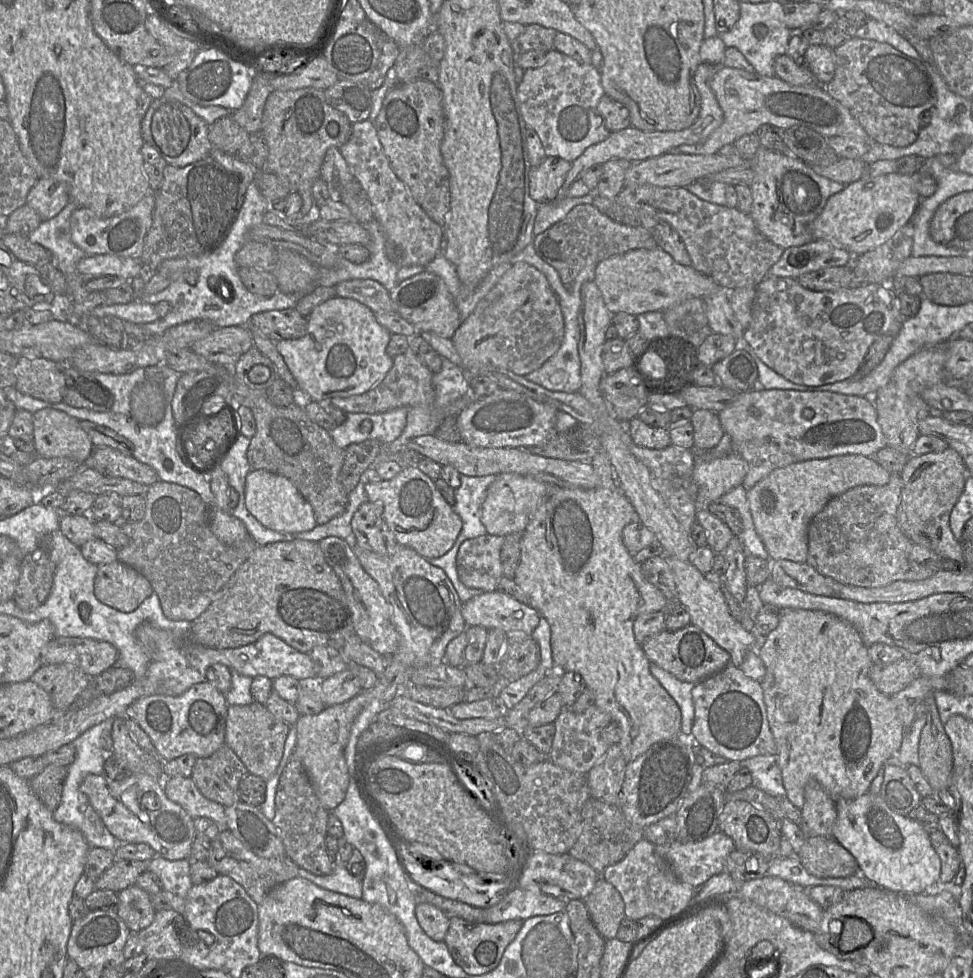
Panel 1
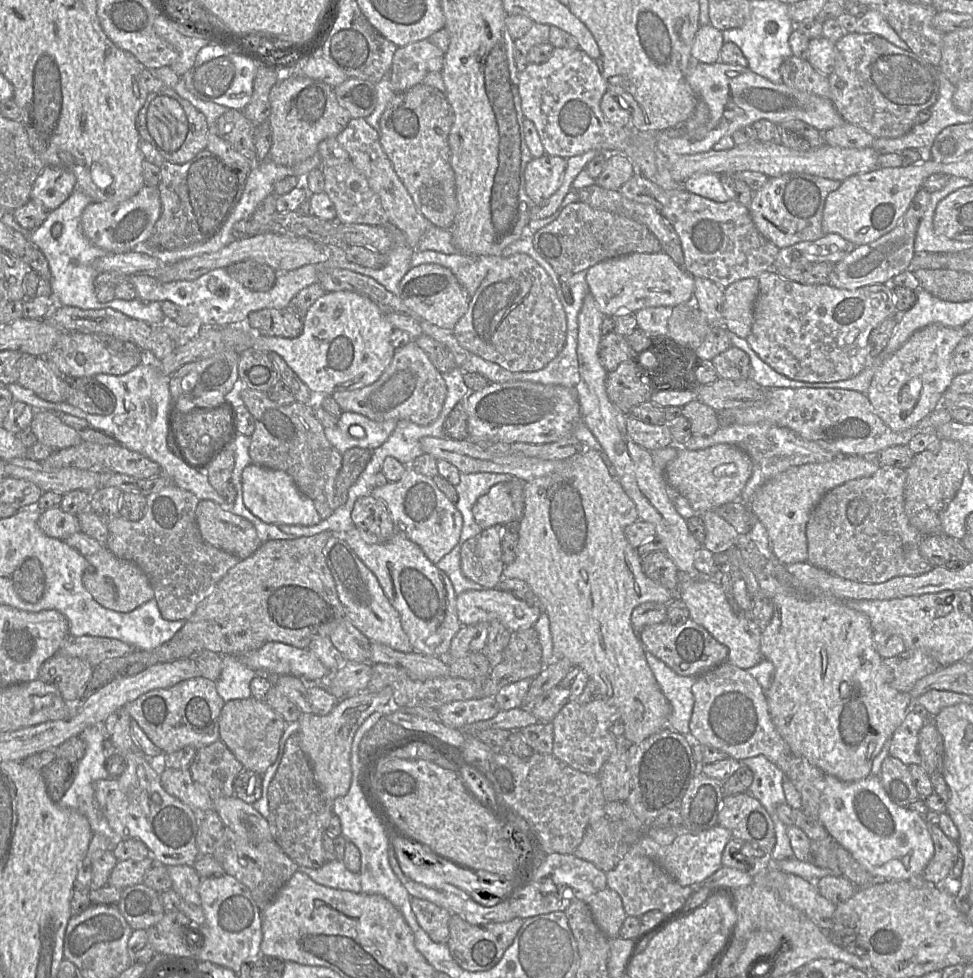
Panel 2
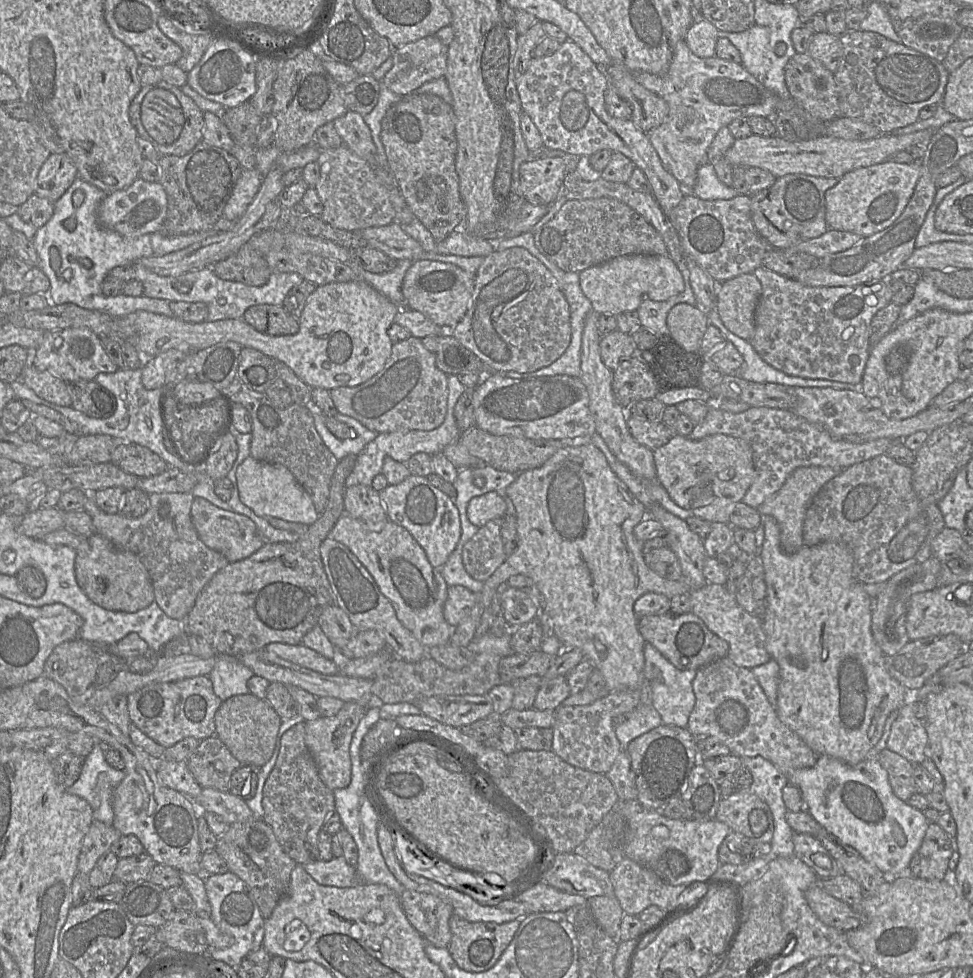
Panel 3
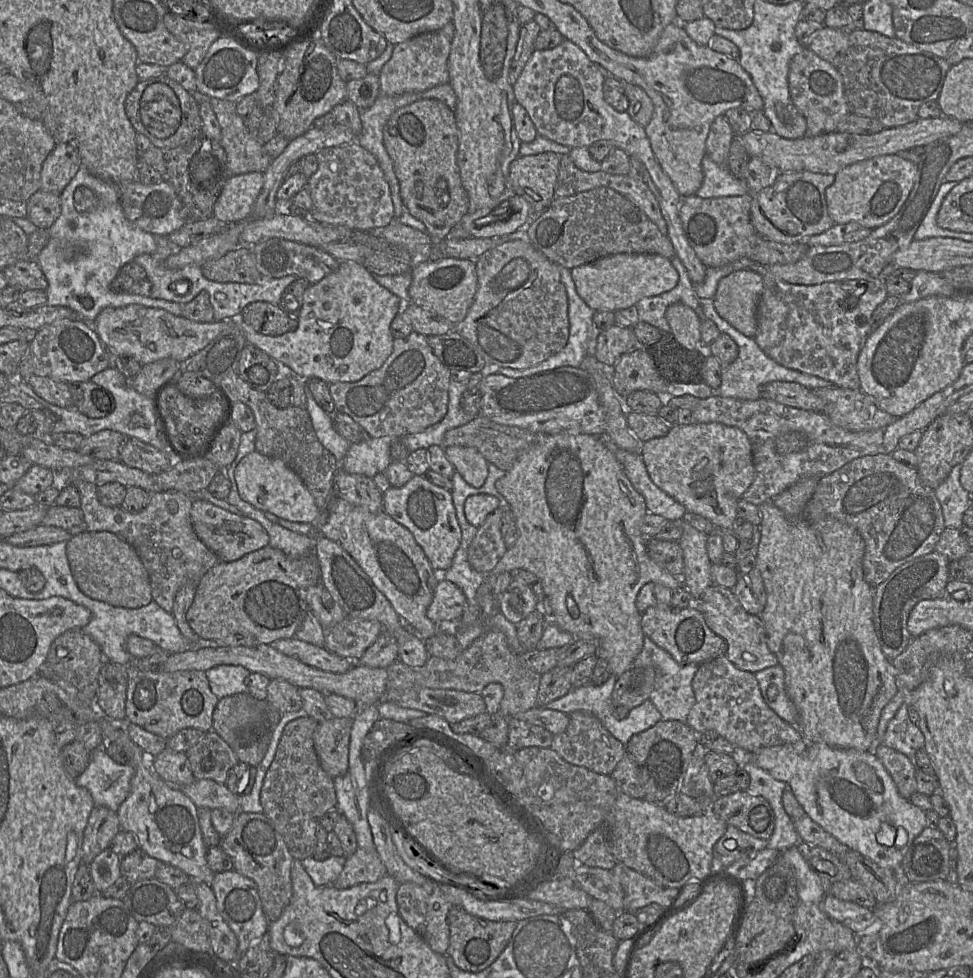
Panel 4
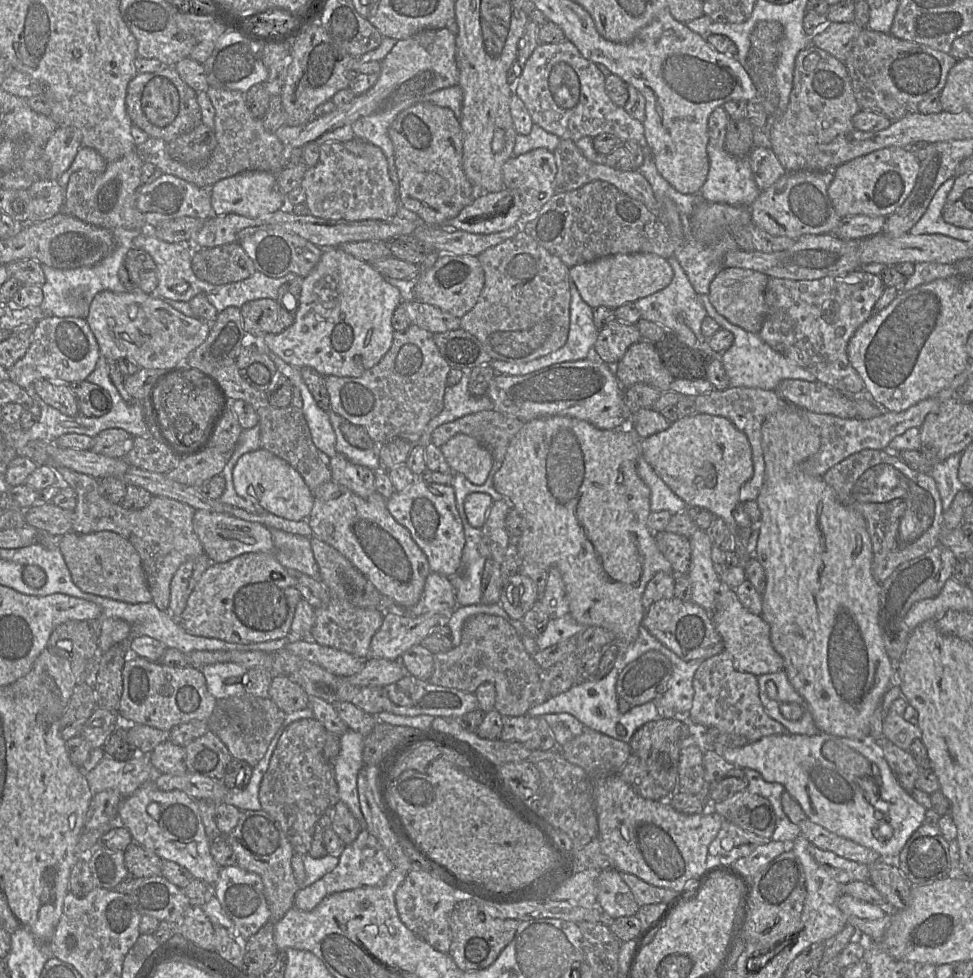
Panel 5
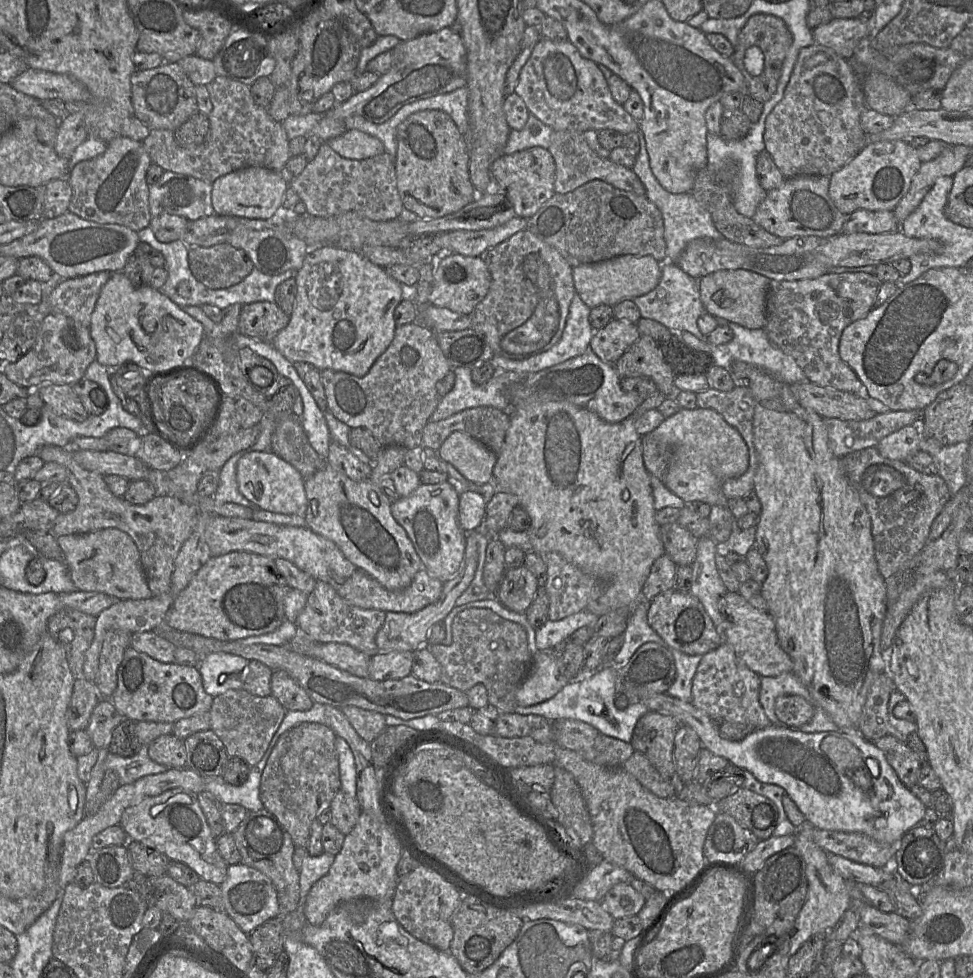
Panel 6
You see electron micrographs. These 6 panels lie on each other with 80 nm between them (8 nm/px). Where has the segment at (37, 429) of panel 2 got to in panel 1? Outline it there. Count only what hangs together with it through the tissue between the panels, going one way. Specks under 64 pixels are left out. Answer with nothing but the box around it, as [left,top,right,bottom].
[33,408,94,463]

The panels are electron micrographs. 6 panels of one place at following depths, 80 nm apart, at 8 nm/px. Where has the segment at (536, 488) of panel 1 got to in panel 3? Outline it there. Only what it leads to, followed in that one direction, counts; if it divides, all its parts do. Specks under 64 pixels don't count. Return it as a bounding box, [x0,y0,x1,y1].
[467,491,507,528]

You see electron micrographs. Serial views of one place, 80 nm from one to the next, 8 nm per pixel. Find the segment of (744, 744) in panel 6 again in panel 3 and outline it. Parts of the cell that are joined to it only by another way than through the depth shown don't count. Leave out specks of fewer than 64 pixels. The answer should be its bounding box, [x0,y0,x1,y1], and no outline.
[787,755,929,881]

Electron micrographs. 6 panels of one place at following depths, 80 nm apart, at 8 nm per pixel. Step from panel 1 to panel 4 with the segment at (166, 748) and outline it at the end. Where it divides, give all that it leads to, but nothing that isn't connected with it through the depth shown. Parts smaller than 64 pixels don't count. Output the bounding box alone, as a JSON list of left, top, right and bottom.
[126,666,219,739]

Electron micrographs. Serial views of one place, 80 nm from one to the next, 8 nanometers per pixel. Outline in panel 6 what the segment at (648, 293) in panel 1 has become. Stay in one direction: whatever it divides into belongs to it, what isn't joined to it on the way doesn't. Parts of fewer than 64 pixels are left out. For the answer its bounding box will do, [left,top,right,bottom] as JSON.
[572,255,662,308]

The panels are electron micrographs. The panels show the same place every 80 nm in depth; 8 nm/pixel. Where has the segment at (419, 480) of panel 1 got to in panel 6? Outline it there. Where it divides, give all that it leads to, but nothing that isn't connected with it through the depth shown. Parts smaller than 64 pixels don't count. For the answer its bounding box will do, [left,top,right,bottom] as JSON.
[391,483,466,583]

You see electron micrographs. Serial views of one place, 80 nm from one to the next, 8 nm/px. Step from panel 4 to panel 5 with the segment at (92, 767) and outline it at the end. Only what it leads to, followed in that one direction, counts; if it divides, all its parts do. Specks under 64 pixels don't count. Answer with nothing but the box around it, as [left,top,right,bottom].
[85,755,157,798]

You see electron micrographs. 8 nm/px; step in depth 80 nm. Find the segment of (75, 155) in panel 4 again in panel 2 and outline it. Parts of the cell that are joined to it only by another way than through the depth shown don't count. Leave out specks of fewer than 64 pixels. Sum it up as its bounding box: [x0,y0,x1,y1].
[31,166,76,212]

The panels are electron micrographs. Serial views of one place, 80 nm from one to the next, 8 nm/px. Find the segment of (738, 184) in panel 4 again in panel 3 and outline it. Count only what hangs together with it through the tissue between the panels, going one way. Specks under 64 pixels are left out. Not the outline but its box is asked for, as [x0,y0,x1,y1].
[692,161,739,200]

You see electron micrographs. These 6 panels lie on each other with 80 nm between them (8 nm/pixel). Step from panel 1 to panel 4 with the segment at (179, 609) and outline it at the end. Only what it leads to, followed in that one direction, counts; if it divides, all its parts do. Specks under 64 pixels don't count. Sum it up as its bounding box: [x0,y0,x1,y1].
[74,481,220,613]

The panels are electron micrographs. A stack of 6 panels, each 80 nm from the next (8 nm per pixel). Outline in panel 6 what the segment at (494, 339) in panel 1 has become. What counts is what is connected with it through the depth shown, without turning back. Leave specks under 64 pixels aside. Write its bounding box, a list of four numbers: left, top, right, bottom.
[469,228,576,360]

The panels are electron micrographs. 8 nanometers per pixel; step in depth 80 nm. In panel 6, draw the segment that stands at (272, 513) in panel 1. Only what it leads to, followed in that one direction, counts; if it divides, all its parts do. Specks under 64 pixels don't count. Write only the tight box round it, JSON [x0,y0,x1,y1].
[236,451,307,516]

